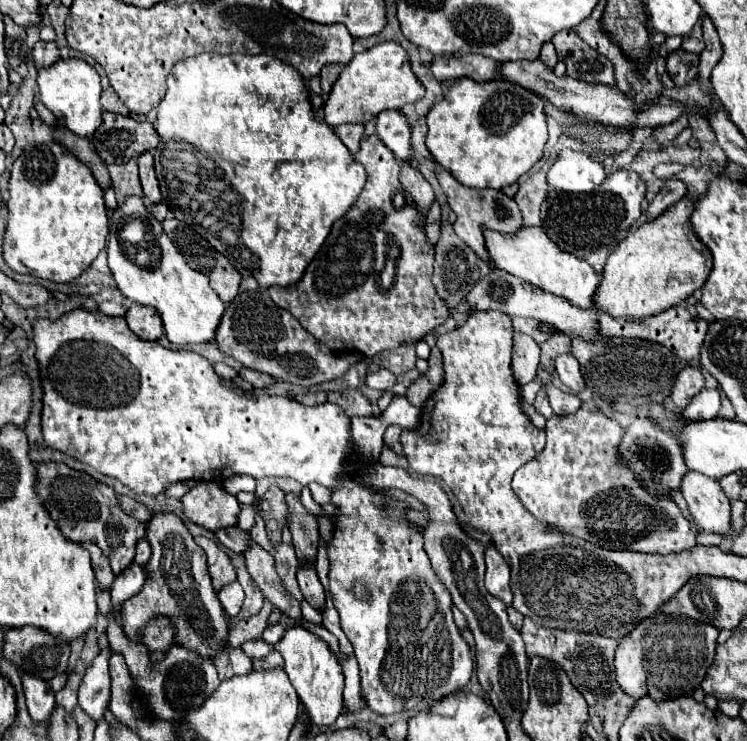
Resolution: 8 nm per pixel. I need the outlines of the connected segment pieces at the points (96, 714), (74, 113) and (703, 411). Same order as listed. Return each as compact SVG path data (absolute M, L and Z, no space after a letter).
M101 652L91 666L85 670L79 686L79 706L93 718L101 720L111 698L111 676L109 676L111 652Z
M67 58L39 70L39 100L77 136L91 136L101 124L101 84L97 70L81 58Z
M703 388L693 400L691 404L681 412L683 418L691 418L691 420L709 420L709 418L717 418L721 408L721 392L719 388Z

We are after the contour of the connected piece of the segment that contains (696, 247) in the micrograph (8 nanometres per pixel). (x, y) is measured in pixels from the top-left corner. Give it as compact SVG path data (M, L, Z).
M679 200L659 218L629 230L615 246L601 272L601 282L593 296L597 310L613 318L645 318L685 302L695 290L703 288L711 270L711 254L707 254L707 248L693 234L689 224L691 210L693 202Z

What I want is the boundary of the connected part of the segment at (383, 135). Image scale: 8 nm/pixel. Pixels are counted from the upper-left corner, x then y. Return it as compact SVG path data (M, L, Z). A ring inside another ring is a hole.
M385 110L377 114L377 136L385 146L401 160L409 158L411 152L411 130L405 118L397 110Z

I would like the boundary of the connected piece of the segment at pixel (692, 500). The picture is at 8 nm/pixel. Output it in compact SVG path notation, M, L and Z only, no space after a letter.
M689 470L687 474L683 474L681 494L689 506L693 522L701 530L723 536L729 534L731 506L717 480Z

